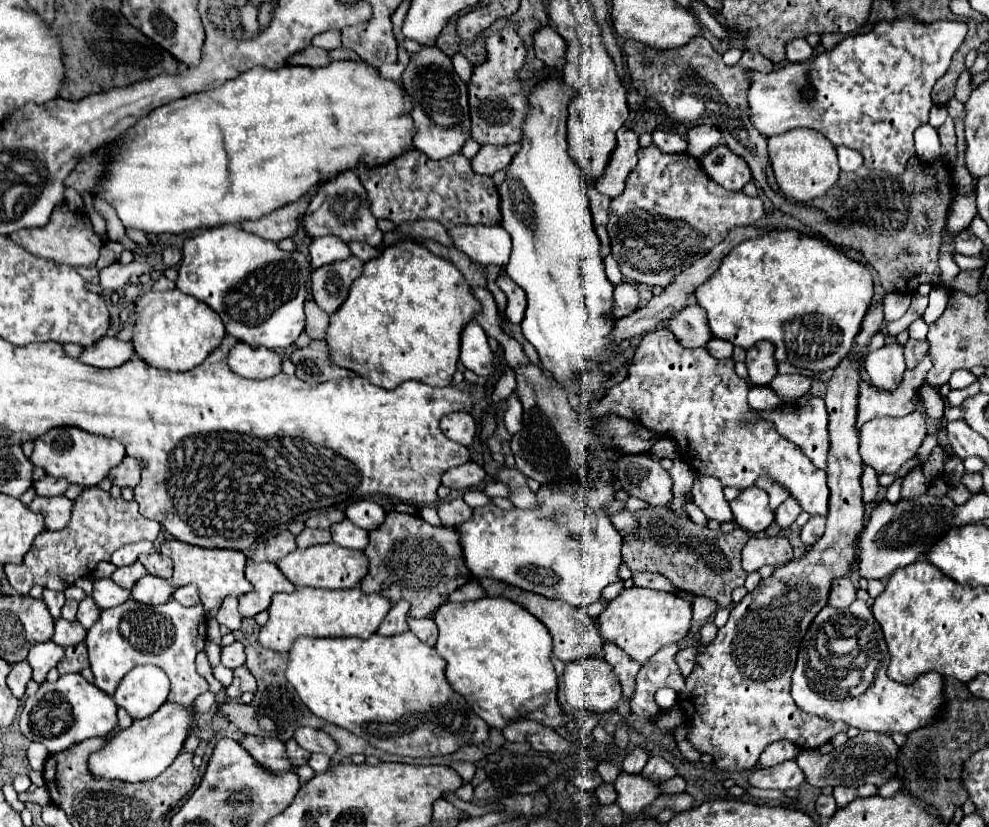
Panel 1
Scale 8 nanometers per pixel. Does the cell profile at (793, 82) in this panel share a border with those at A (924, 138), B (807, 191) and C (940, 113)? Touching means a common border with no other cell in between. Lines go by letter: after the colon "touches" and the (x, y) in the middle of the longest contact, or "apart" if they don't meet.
A: touches (913, 138)
B: touches (808, 128)
C: touches (928, 113)

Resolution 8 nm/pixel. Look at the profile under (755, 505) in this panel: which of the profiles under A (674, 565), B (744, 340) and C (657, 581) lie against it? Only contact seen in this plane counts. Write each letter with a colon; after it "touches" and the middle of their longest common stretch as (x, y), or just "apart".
A: touches (745, 529)
B: apart
C: apart

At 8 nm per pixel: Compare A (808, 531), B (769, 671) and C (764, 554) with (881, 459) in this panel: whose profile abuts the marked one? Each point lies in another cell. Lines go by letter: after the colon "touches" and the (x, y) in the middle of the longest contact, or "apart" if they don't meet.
A: apart
B: touches (858, 448)
C: apart

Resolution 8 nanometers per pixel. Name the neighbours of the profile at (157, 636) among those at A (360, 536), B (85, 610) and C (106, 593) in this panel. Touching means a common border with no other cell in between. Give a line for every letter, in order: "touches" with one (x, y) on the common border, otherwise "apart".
A: apart
B: touches (95, 620)
C: touches (116, 605)

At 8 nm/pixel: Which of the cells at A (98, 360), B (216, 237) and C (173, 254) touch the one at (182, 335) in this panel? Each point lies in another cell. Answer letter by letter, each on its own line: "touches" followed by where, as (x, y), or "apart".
A: touches (133, 348)
B: touches (206, 304)
C: apart

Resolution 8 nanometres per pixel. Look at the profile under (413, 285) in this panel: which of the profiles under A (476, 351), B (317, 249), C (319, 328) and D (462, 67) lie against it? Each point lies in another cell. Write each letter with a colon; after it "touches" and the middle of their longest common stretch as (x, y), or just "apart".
A: touches (460, 336)
B: apart
C: touches (326, 327)
D: apart

